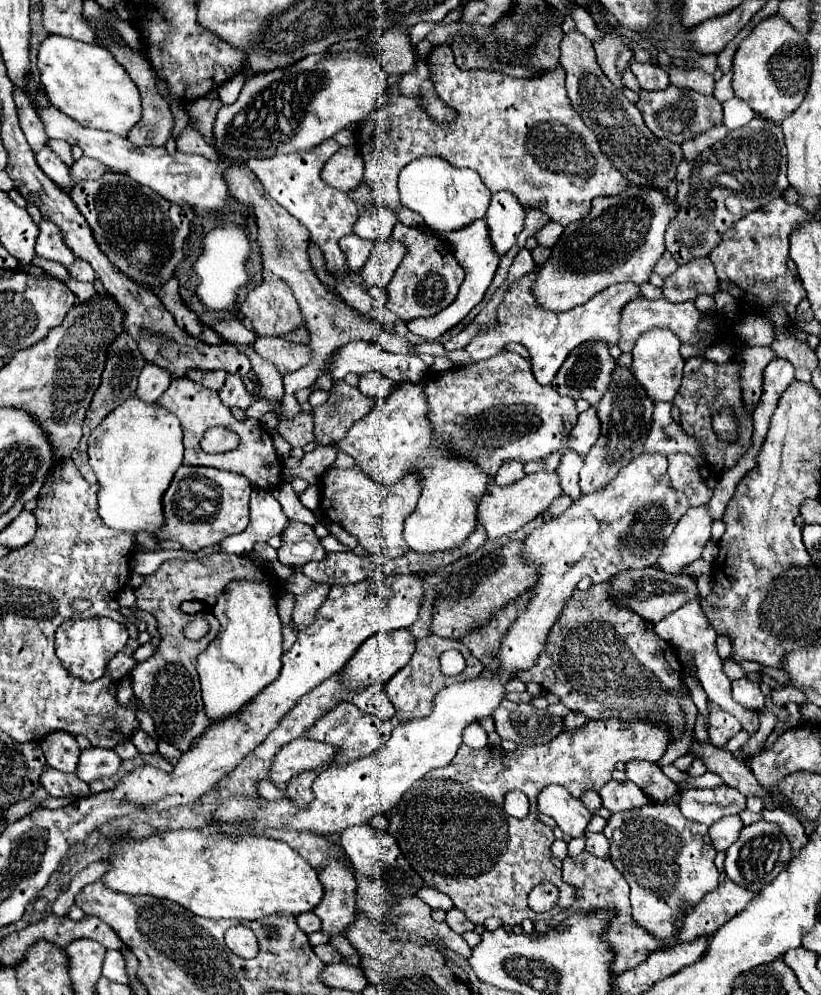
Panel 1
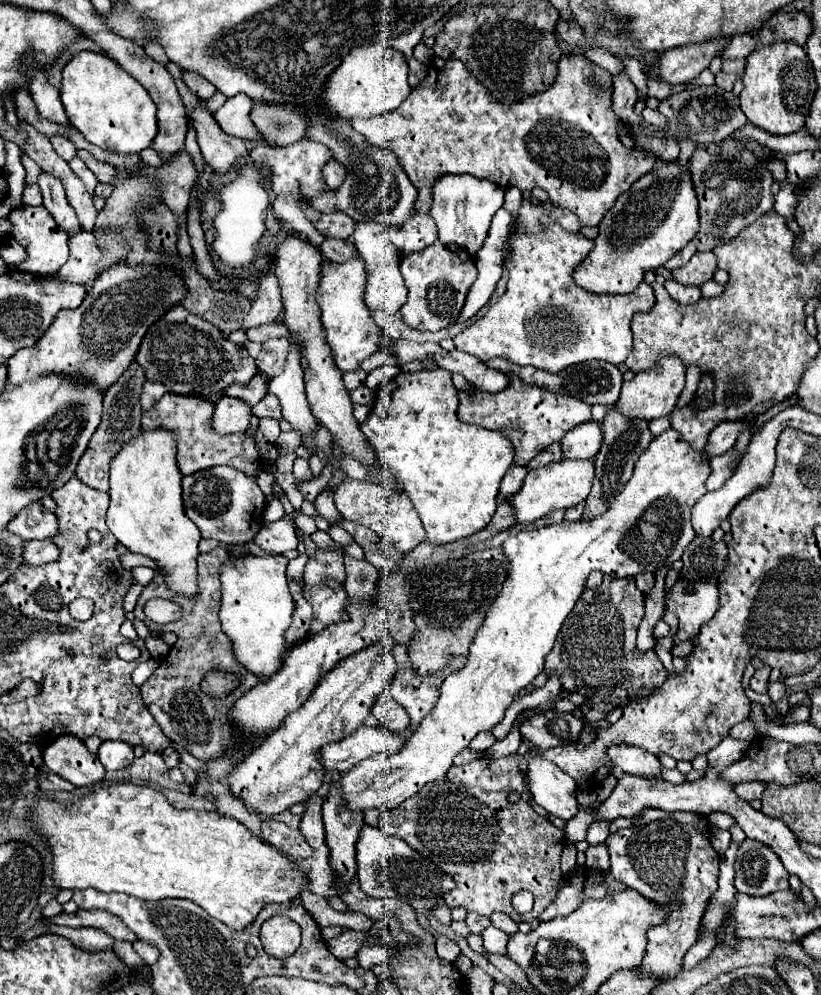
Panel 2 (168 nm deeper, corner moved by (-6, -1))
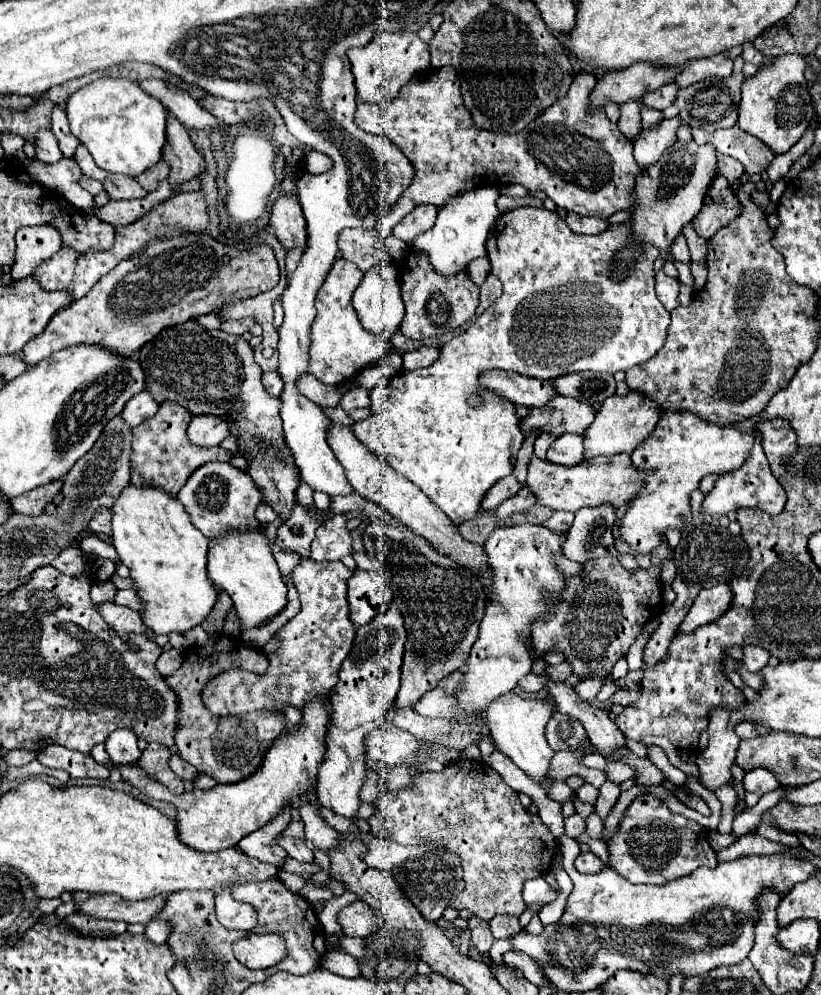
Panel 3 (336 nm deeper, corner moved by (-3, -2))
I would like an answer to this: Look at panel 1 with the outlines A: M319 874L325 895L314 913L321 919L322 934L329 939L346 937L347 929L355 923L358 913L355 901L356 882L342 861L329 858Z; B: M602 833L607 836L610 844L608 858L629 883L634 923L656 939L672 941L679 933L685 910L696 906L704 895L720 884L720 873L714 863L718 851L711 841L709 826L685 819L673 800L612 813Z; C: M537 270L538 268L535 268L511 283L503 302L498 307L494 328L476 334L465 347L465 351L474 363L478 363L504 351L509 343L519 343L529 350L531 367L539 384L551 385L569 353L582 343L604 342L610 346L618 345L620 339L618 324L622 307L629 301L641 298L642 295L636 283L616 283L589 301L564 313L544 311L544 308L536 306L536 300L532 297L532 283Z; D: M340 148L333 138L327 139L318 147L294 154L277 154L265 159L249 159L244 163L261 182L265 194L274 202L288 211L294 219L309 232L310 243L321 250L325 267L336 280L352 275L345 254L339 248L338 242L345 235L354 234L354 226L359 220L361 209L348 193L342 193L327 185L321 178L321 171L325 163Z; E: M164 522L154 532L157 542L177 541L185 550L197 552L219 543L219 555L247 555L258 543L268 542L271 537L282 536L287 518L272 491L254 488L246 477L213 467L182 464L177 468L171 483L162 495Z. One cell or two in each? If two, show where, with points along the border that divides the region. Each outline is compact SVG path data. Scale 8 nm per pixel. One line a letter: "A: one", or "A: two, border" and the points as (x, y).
A: one
B: one
C: one
D: one
E: two, border (253, 487), (249, 495), (248, 523), (243, 530), (227, 536), (219, 543)

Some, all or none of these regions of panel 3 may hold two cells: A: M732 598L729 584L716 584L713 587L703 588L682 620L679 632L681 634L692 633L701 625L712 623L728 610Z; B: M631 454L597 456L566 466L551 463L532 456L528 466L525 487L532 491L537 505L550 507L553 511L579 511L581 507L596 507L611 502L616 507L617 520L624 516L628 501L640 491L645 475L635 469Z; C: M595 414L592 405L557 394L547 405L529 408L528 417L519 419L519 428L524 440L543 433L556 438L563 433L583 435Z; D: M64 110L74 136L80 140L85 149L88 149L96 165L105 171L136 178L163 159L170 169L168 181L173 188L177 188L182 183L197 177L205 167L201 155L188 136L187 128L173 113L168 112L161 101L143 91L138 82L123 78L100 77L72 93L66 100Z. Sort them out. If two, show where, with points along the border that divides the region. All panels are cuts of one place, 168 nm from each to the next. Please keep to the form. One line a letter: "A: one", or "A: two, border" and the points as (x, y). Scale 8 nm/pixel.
A: one
B: one
C: one
D: two, border (167, 111), (165, 135), (162, 158)

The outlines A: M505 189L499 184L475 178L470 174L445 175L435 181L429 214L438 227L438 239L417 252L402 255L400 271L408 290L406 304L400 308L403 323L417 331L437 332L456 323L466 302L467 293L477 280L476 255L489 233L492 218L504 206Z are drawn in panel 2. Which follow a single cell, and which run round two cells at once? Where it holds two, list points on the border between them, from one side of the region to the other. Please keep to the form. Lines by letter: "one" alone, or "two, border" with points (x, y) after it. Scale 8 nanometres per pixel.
A: two, border (438, 239), (444, 243), (457, 244), (474, 258)

